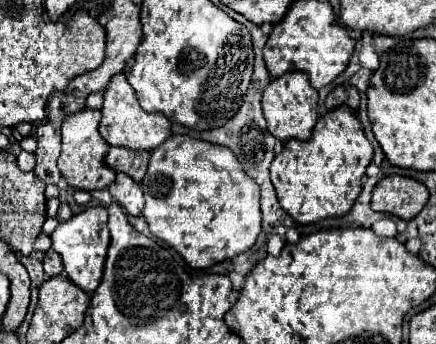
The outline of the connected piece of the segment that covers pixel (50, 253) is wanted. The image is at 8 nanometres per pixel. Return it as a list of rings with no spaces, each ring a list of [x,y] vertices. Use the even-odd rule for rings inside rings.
[[[53,248],[45,252],[45,258],[43,258],[43,268],[45,268],[45,274],[47,274],[49,278],[63,274],[63,262],[61,262],[61,256],[59,256]]]

